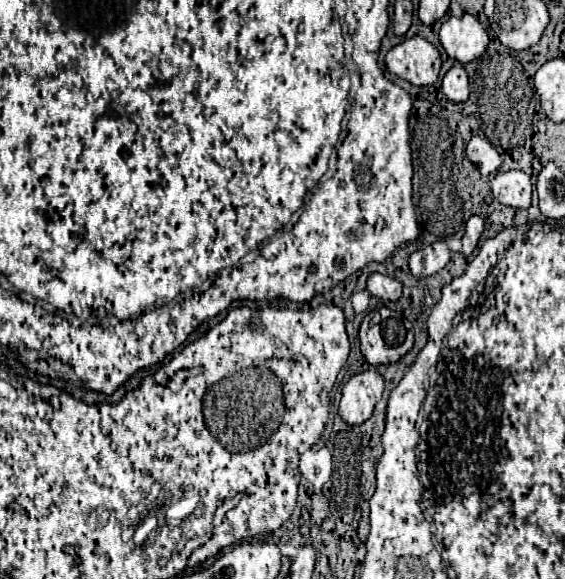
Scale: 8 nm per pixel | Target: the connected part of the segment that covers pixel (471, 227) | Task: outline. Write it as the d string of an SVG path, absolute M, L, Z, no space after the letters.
M471 216L465 224L465 236L463 236L463 254L465 256L469 256L475 250L481 234L483 234L483 220L479 216Z

